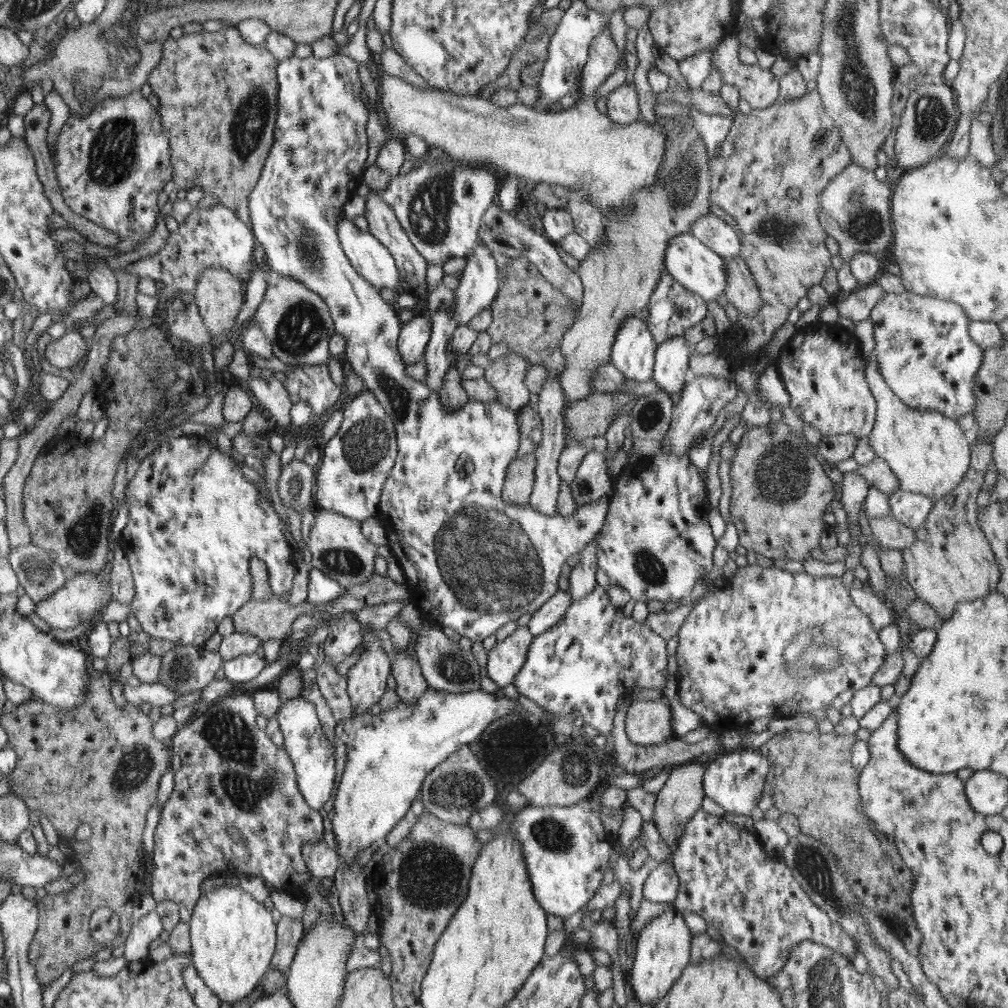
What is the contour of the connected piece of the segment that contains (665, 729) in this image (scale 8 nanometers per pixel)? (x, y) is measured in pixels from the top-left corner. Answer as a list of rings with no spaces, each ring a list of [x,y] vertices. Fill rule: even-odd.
[[[664,699],[632,700],[625,719],[627,738],[644,747],[659,745],[674,734],[671,708]]]

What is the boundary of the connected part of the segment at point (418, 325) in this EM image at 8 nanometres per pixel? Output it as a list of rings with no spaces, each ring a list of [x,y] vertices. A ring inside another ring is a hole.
[[[414,316],[406,322],[398,339],[398,352],[401,353],[402,360],[406,365],[414,362],[421,362],[425,358],[426,344],[428,338],[432,338],[433,321],[424,316]]]

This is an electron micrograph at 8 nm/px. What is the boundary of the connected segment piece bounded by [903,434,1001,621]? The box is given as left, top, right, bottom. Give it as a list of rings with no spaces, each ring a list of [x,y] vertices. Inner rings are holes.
[[[977,434],[974,448],[971,451],[971,463],[961,483],[951,494],[933,503],[932,511],[924,526],[915,531],[915,541],[912,546],[903,550],[903,570],[907,581],[915,590],[917,598],[929,604],[943,621],[951,618],[959,602],[980,599],[997,590],[1001,572],[990,543],[979,525],[979,512],[976,504],[976,496],[983,486],[990,464],[993,463],[992,443],[993,438],[984,440]]]

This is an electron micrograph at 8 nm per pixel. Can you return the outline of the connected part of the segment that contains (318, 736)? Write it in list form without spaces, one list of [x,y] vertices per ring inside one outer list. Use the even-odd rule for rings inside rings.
[[[289,698],[281,704],[277,711],[280,732],[283,735],[284,749],[289,754],[293,767],[296,769],[297,784],[304,794],[306,804],[310,808],[320,810],[334,792],[336,782],[336,764],[334,764],[334,746],[328,742],[316,716],[315,704],[304,698]]]

